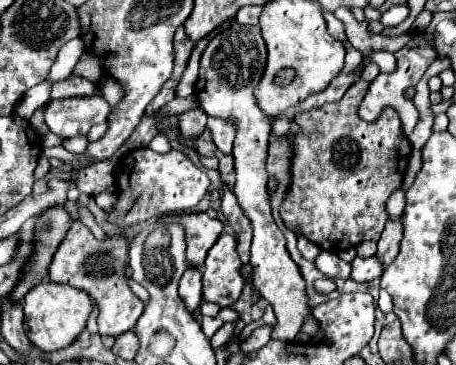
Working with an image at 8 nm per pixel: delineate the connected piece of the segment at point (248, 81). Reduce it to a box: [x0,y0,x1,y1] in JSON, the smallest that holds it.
[196,23,312,341]

